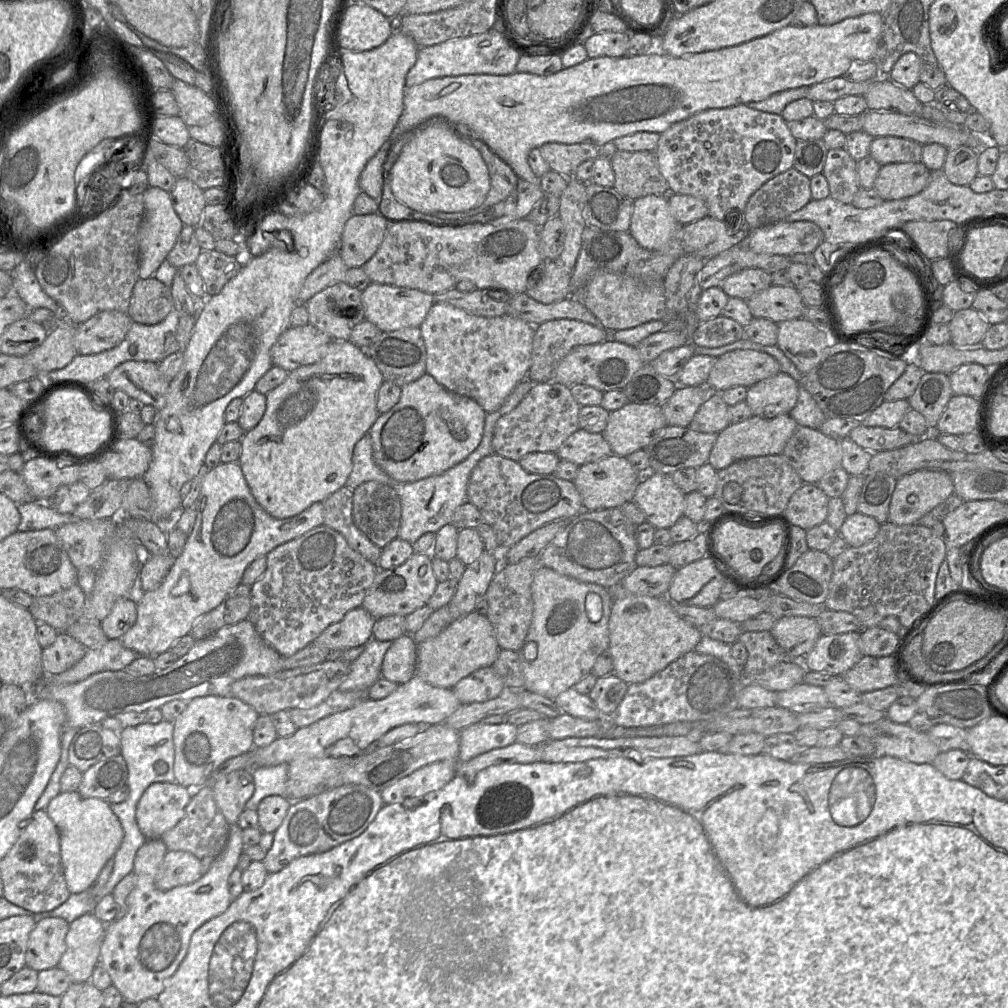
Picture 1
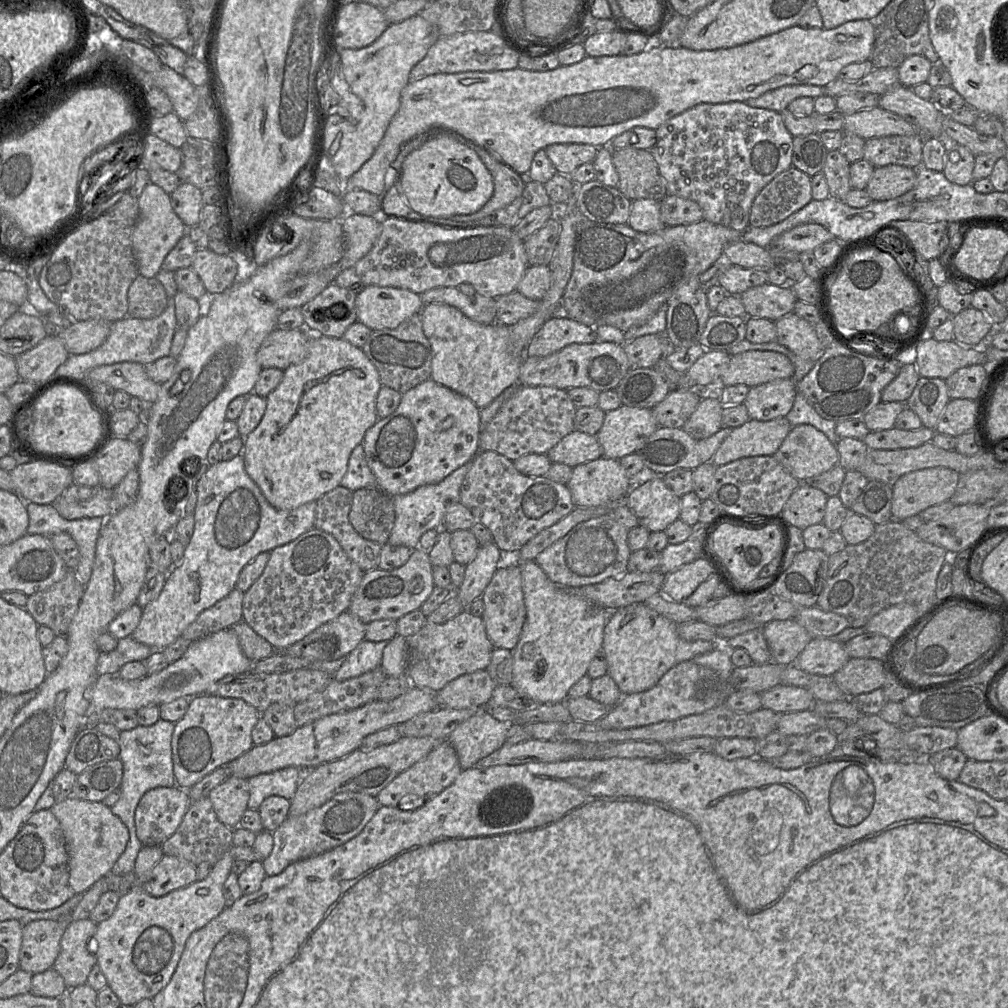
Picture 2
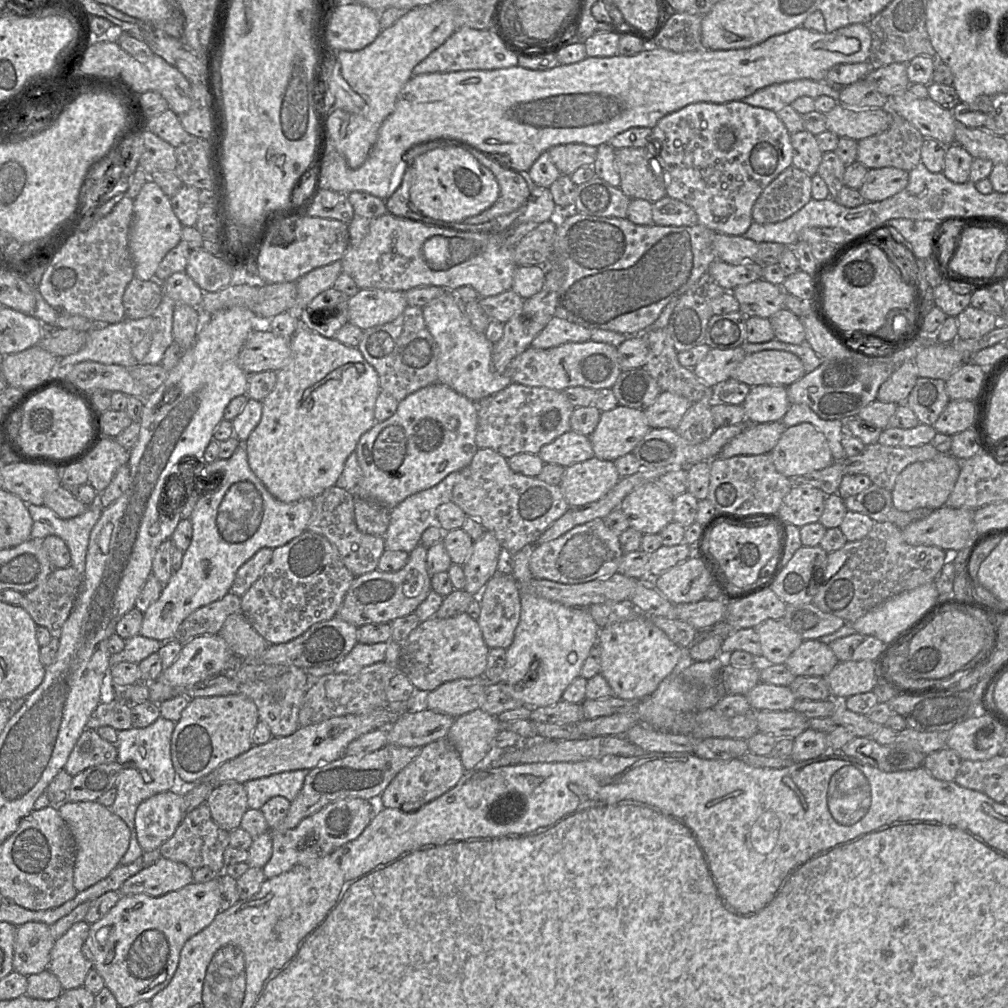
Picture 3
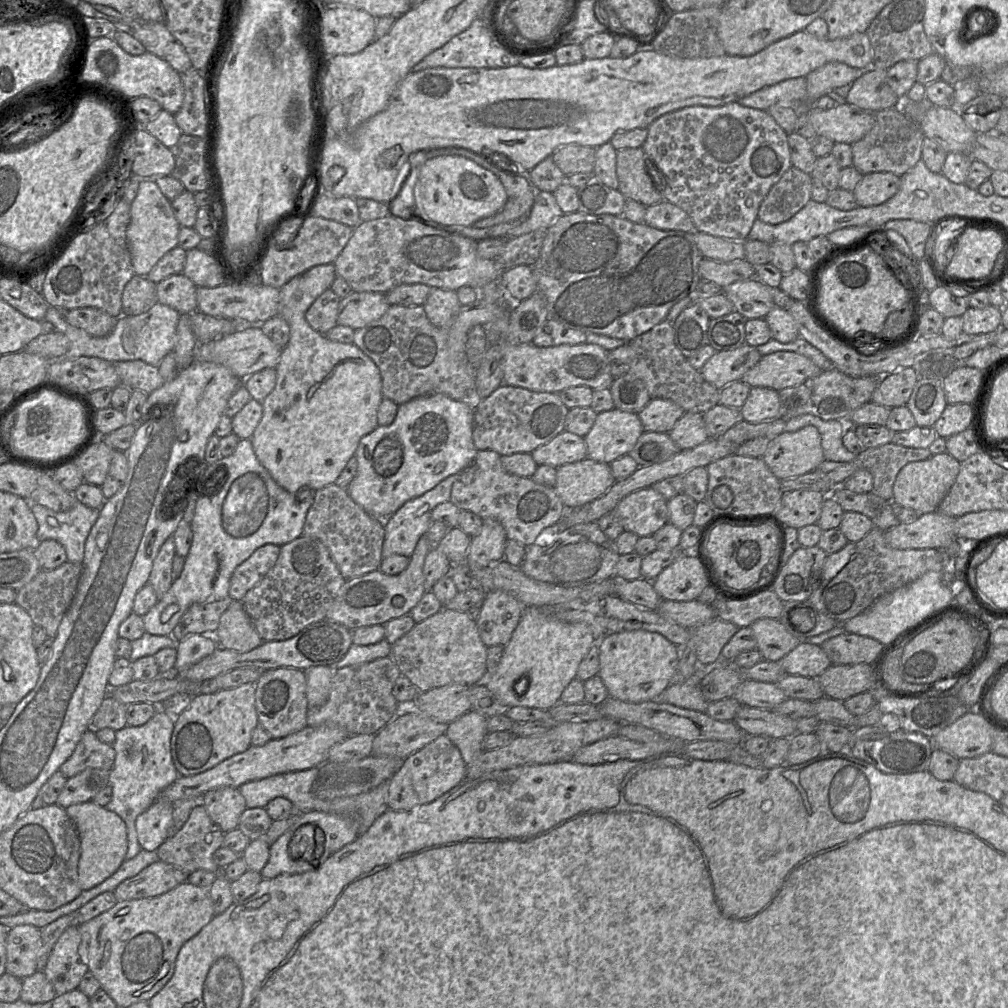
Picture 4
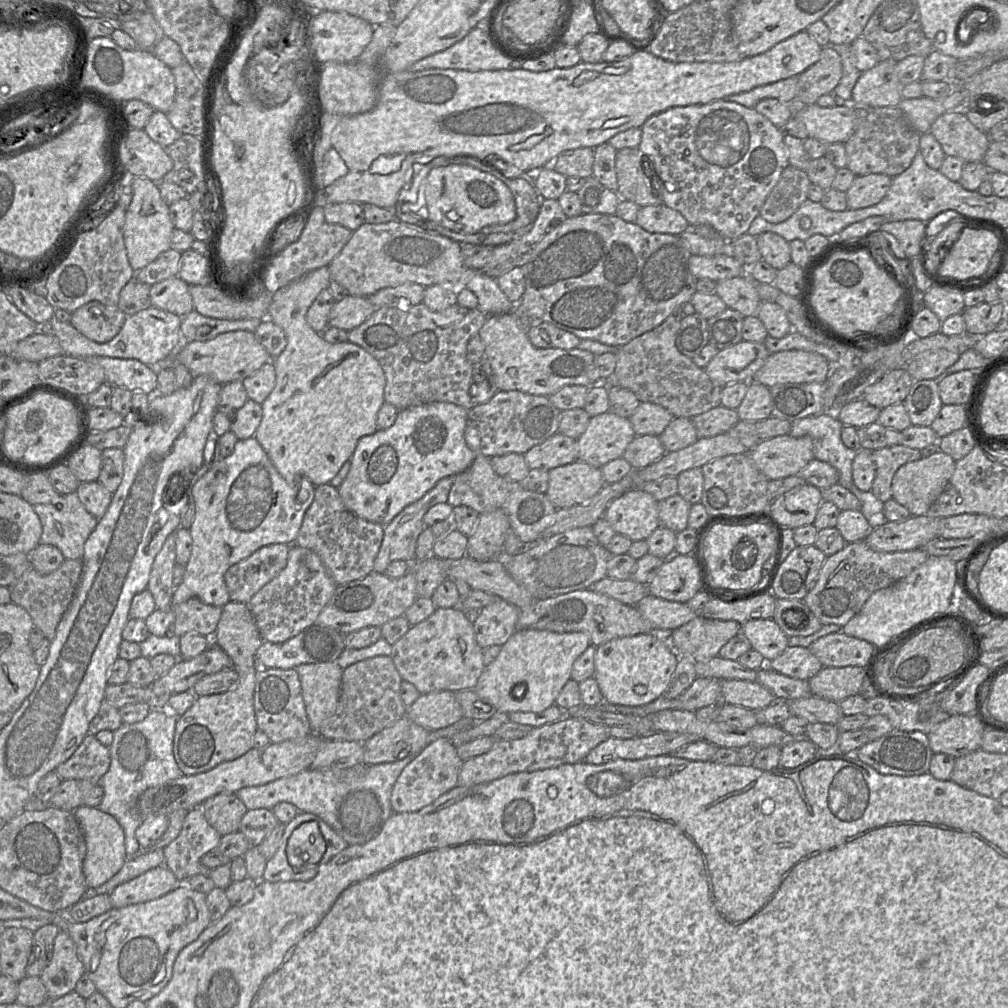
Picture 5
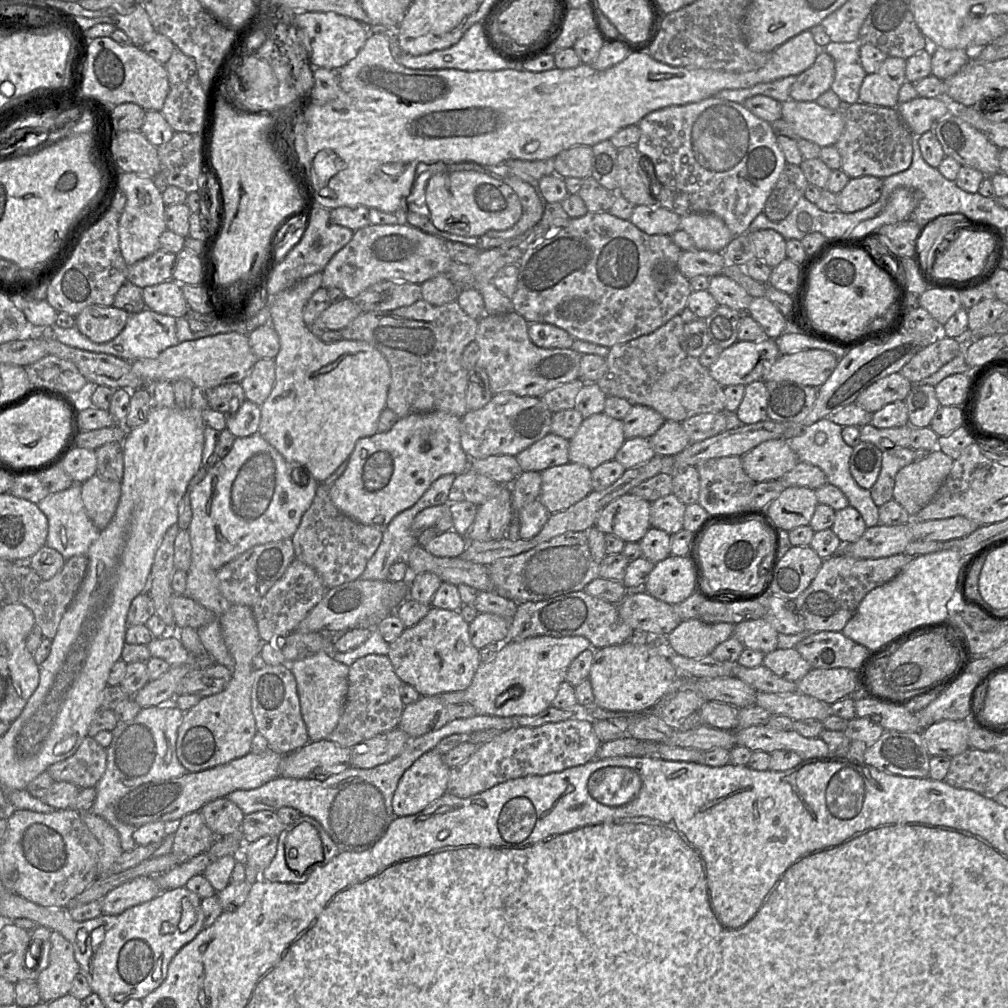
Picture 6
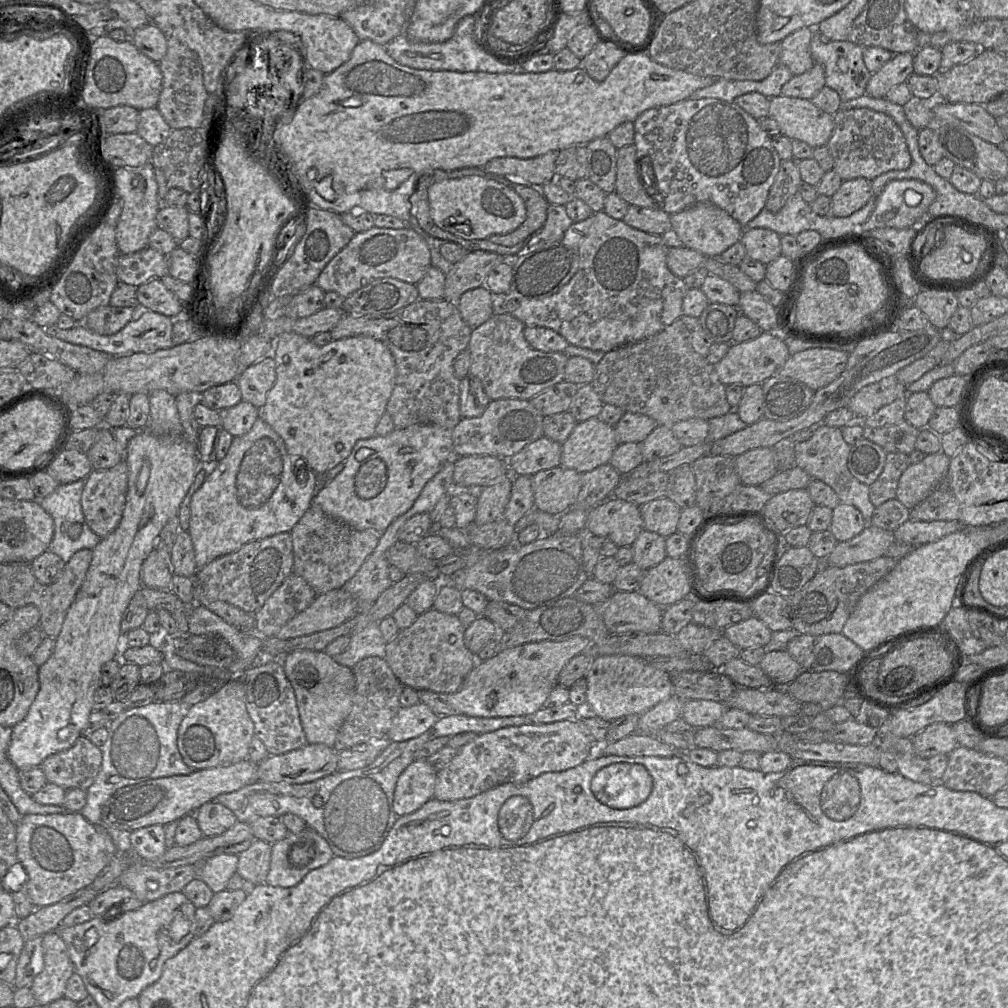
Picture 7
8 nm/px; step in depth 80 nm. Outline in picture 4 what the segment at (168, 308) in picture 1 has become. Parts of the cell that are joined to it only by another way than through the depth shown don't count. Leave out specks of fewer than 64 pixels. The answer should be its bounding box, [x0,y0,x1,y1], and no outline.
[122,275,158,316]

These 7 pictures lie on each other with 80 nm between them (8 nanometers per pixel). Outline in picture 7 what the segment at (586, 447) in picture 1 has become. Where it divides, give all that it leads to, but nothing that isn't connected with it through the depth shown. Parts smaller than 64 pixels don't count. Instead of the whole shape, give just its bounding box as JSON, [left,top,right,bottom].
[508,436,562,476]

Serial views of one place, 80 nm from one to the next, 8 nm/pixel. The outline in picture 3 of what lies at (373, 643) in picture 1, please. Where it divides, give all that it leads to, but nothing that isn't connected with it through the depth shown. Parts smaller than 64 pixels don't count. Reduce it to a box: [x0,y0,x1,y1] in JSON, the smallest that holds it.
[334,642,388,674]

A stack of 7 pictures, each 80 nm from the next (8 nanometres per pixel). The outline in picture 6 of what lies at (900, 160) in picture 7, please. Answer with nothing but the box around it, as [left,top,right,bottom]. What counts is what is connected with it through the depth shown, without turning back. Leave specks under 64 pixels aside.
[834,102,913,178]

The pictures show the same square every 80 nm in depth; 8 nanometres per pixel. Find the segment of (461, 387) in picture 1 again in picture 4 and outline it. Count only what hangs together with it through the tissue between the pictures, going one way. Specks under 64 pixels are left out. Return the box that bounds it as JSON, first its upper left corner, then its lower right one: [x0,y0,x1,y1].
[423,287,461,328]

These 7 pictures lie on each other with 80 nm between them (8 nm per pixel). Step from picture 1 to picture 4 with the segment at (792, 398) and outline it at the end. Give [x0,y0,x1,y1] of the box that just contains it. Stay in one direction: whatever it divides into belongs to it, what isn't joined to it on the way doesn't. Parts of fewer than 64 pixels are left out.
[740,387,780,423]

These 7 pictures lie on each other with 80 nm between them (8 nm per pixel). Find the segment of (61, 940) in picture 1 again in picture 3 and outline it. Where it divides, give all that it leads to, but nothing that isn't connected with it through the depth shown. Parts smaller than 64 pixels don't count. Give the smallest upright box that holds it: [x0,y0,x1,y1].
[13,922,55,976]

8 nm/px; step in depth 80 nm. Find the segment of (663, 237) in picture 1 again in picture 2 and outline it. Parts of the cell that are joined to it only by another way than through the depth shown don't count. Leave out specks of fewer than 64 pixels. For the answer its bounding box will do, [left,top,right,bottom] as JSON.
[627,199,672,233]

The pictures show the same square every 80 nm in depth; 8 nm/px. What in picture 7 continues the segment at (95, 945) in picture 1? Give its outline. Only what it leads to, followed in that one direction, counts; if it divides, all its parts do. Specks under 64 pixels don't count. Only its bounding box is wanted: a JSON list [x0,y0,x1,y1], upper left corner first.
[30,932,75,1006]

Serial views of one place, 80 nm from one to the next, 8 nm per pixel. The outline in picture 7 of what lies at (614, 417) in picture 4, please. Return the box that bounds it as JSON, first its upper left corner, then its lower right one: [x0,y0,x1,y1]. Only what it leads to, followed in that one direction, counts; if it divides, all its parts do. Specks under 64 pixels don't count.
[561,417,618,473]

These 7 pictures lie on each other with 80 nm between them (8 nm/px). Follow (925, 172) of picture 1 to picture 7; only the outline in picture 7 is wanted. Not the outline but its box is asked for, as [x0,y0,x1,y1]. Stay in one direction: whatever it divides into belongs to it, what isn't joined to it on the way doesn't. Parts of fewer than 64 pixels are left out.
[830,177,872,217]

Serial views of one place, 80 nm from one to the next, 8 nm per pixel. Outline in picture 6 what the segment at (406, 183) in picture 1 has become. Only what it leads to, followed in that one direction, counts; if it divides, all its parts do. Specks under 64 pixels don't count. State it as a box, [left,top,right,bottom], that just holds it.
[425,170,522,237]

